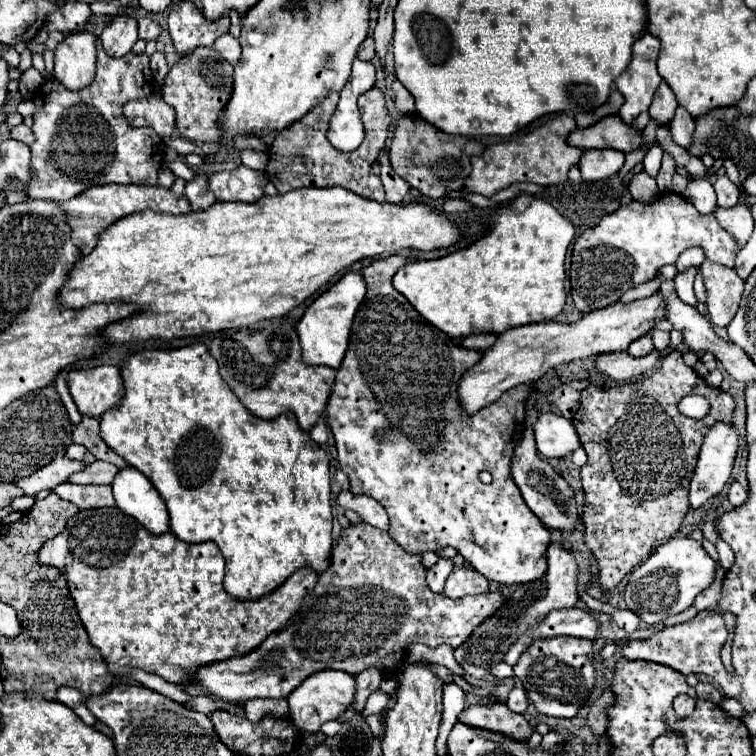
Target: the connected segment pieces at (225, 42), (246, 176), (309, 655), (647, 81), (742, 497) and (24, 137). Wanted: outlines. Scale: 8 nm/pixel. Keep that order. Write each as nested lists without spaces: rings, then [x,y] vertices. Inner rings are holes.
[[[223,33],[221,37],[215,39],[215,49],[217,49],[217,51],[221,53],[221,57],[225,57],[229,63],[239,61],[239,57],[241,57],[241,45],[239,45],[239,41],[237,41],[233,35],[229,35],[229,33]]]
[[[245,165],[233,171],[221,171],[209,177],[209,189],[219,201],[243,201],[255,203],[263,197],[267,177],[263,171],[249,169]]]
[[[367,523],[351,525],[343,531],[343,537],[333,547],[329,569],[319,575],[313,593],[305,597],[301,609],[287,621],[281,631],[271,633],[259,647],[249,653],[201,665],[193,673],[193,683],[181,687],[185,689],[195,685],[203,693],[213,695],[217,699],[241,703],[255,697],[289,697],[289,693],[293,693],[303,679],[323,669],[341,669],[357,675],[359,671],[377,665],[383,675],[397,675],[411,643],[419,641],[427,647],[449,643],[455,649],[469,637],[469,633],[473,633],[475,625],[479,625],[483,617],[495,613],[501,603],[503,595],[499,591],[467,595],[457,601],[441,593],[433,593],[425,583],[425,569],[421,565],[419,555],[407,553],[385,531],[377,527],[371,527]]]
[[[645,33],[633,45],[633,59],[625,73],[615,81],[617,89],[623,93],[625,103],[619,109],[619,117],[625,123],[631,123],[639,113],[647,111],[653,95],[661,83],[661,75],[657,71],[659,57],[659,37]]]
[[[733,481],[730,484],[727,496],[731,504],[734,507],[738,507],[747,501],[748,491],[743,488],[737,481]]]
[[[27,125],[13,127],[13,129],[11,129],[11,139],[23,141],[23,143],[27,143],[27,145],[31,145],[31,143],[35,141],[35,137],[33,137],[33,131],[31,131]]]

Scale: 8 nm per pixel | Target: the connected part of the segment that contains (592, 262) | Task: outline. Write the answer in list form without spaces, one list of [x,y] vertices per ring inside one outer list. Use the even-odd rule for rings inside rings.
[[[661,193],[651,203],[631,201],[629,205],[617,209],[615,213],[605,215],[599,221],[599,225],[595,225],[593,229],[587,229],[583,235],[577,237],[573,245],[573,257],[571,257],[571,297],[575,307],[587,313],[615,303],[627,289],[635,287],[637,283],[651,281],[663,265],[675,263],[679,253],[689,247],[701,247],[705,251],[707,261],[723,263],[725,267],[735,267],[735,257],[739,253],[739,245],[735,237],[723,231],[713,215],[699,213],[695,205],[691,205],[677,193]]]

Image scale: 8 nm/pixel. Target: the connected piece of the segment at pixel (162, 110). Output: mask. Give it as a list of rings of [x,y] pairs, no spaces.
[[[159,93],[149,99],[131,101],[123,107],[123,115],[131,127],[153,127],[163,139],[171,137],[175,129],[175,111],[167,105]]]

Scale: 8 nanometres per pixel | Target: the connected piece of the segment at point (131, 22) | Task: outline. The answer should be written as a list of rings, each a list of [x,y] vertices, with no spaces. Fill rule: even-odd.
[[[115,15],[111,23],[103,29],[99,35],[105,51],[115,57],[123,57],[125,53],[131,51],[133,43],[137,41],[137,19],[135,17],[125,17],[125,15]]]

